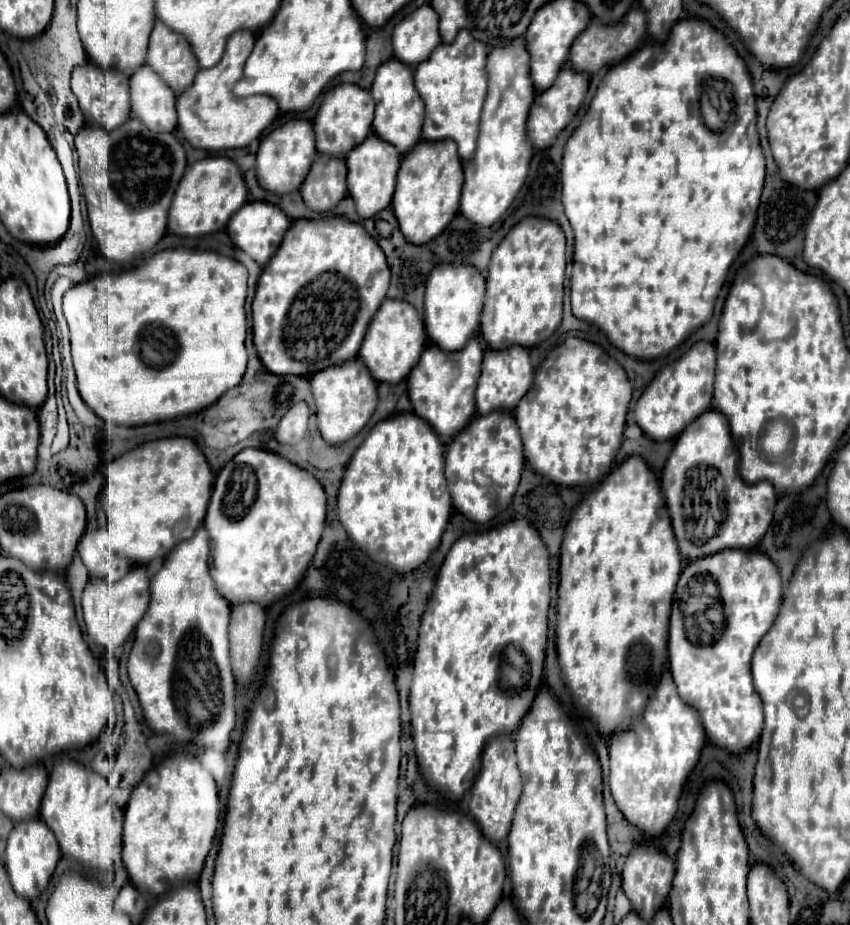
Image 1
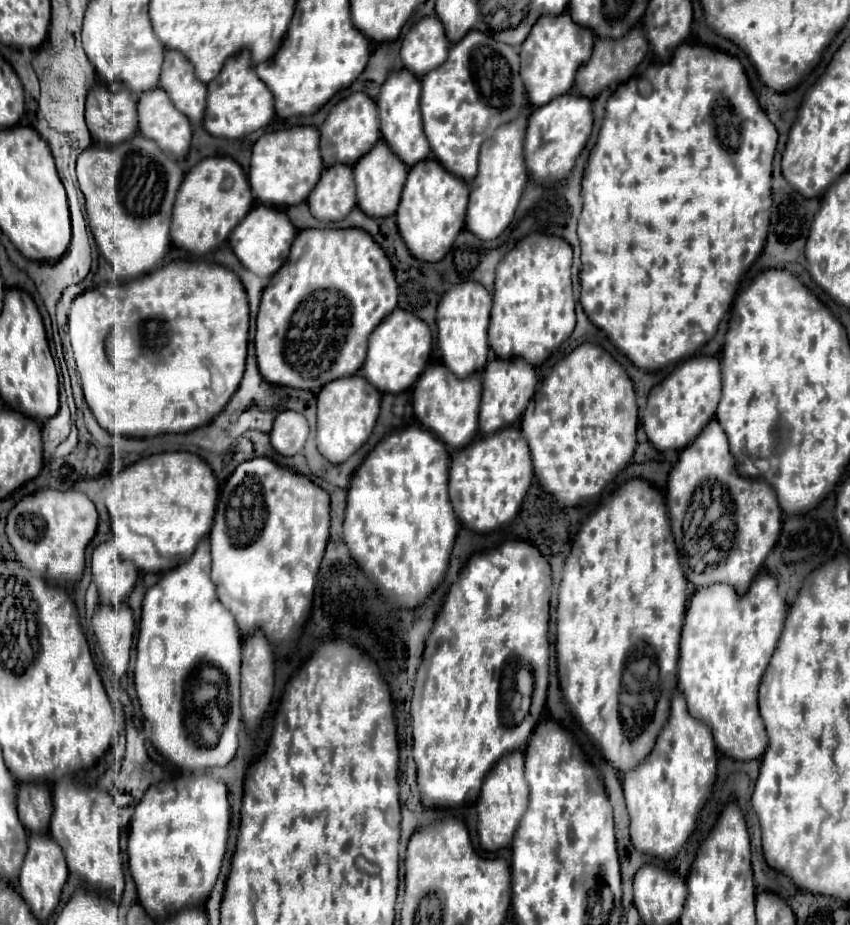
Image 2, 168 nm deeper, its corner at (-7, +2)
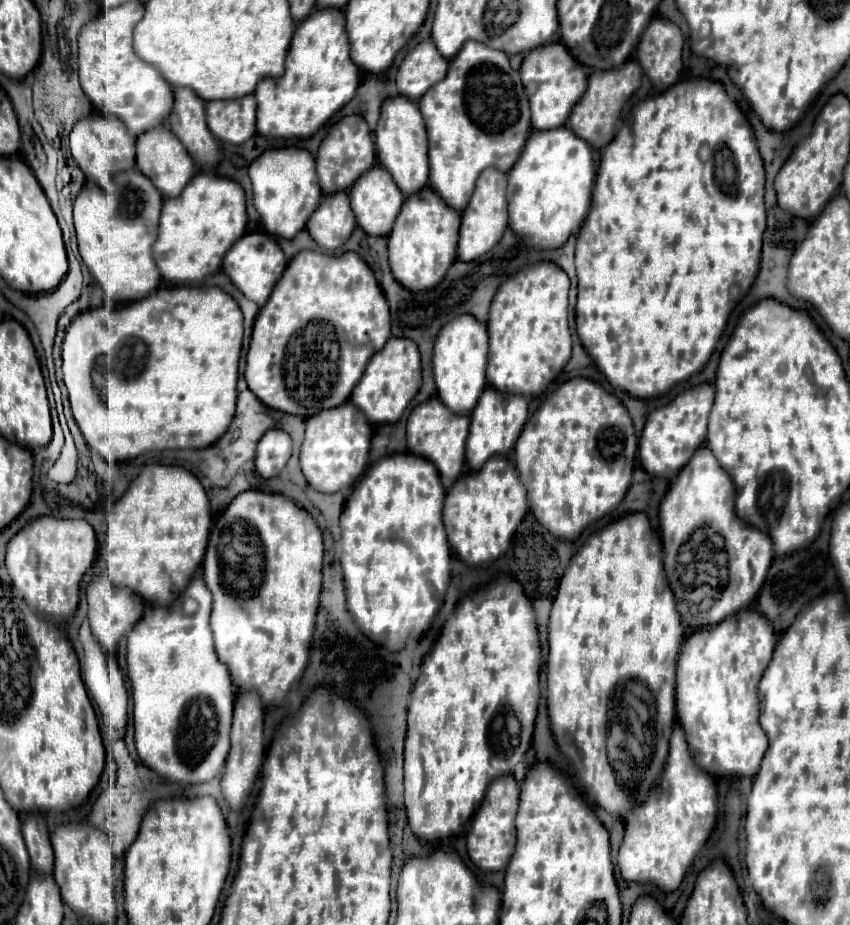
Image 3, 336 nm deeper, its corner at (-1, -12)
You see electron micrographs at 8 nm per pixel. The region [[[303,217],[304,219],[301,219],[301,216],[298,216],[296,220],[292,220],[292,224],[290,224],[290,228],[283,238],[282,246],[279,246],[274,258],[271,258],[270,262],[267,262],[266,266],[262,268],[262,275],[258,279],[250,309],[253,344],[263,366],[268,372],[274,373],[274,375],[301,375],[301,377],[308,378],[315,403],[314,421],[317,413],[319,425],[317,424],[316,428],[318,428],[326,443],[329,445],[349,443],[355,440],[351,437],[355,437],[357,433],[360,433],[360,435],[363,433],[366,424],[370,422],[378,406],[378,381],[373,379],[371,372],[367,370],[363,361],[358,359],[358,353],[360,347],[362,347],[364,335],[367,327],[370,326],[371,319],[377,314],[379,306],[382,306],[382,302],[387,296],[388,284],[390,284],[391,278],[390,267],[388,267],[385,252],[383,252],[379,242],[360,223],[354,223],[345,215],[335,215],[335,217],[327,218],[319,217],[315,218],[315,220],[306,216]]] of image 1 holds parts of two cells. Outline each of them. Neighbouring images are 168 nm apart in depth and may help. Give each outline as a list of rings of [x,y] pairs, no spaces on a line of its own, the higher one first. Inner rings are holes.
[[[335,215],[335,217],[319,217],[312,220],[306,216],[298,216],[296,220],[292,220],[290,228],[283,238],[282,246],[262,268],[262,275],[258,279],[255,294],[251,302],[251,317],[252,317],[252,339],[259,354],[259,358],[268,372],[274,375],[301,375],[301,377],[310,378],[317,371],[326,370],[327,367],[337,365],[337,363],[346,362],[349,359],[358,357],[360,347],[367,327],[370,326],[370,321],[377,314],[379,306],[382,306],[388,292],[388,284],[390,284],[390,267],[388,267],[385,252],[379,245],[379,242],[374,239],[371,232],[367,232],[360,223],[354,223],[345,215]]]
[[[354,357],[327,367],[326,370],[317,371],[308,380],[315,403],[314,421],[317,413],[319,425],[317,424],[316,428],[326,443],[329,445],[349,443],[355,440],[351,437],[355,437],[357,433],[361,435],[378,406],[378,381],[373,379],[363,361]]]

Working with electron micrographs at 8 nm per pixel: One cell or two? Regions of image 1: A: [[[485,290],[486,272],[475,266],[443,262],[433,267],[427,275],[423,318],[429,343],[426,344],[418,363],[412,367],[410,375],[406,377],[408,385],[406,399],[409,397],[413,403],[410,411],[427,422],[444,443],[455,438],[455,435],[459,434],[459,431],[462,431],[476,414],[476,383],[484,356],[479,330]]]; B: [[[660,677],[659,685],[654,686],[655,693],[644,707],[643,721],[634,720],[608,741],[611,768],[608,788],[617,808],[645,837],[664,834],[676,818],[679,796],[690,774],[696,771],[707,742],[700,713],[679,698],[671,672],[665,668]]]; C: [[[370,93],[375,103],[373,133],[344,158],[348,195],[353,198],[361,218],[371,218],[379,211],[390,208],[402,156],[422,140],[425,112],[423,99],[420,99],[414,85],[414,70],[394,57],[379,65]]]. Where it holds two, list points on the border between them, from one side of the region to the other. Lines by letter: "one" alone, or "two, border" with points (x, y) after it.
A: two, border (478, 335), (471, 336), (457, 350), (445, 350), (438, 344), (429, 342)
B: one
C: two, border (372, 133), (393, 145), (401, 156)

